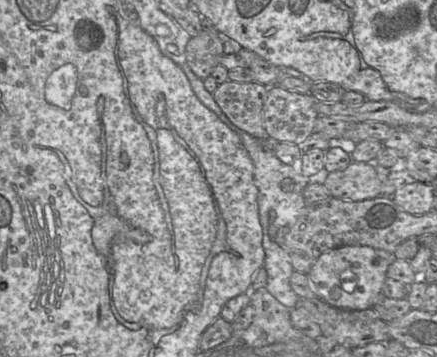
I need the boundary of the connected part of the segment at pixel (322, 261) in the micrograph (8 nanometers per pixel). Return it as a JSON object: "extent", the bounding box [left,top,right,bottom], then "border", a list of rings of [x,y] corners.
{"extent":[307,246,394,310],"border":[[[342,246],[324,252],[307,274],[315,297],[344,310],[373,308],[382,293],[394,254],[370,246]]]}

